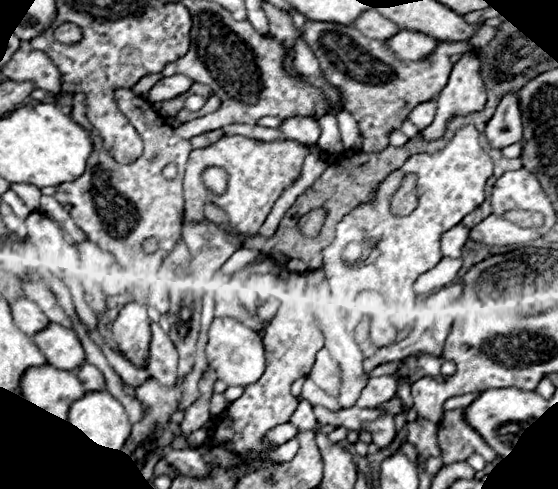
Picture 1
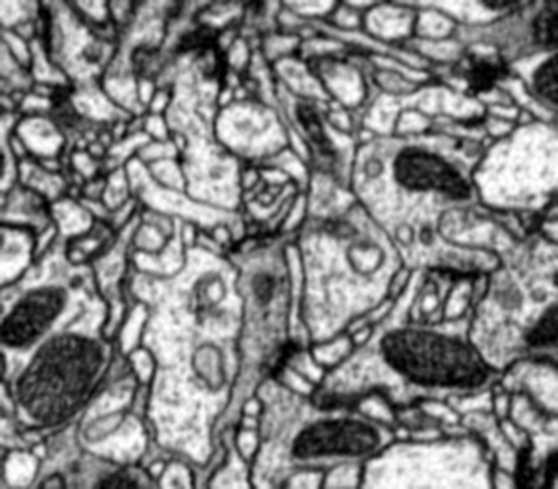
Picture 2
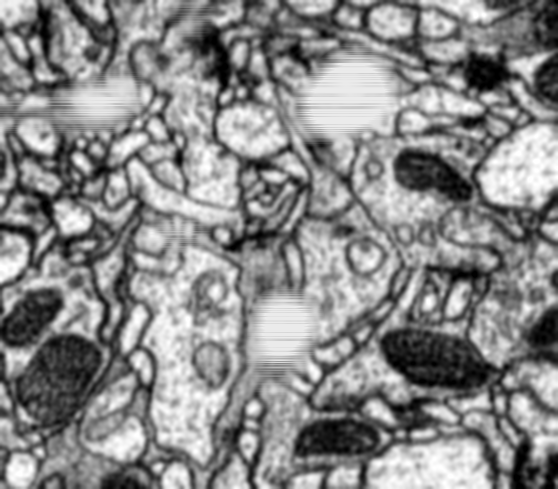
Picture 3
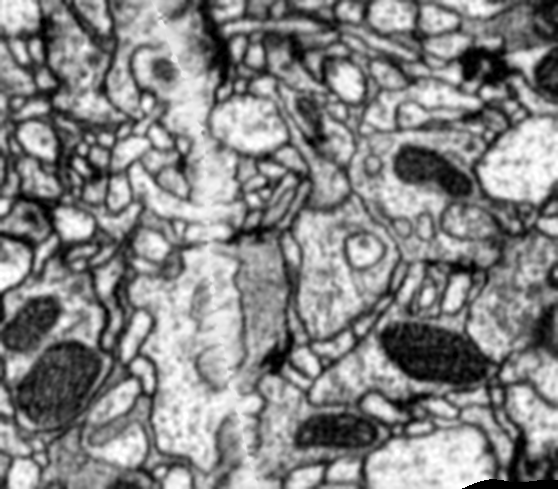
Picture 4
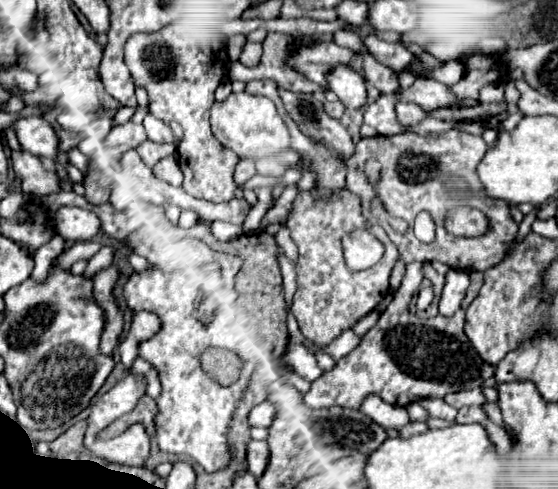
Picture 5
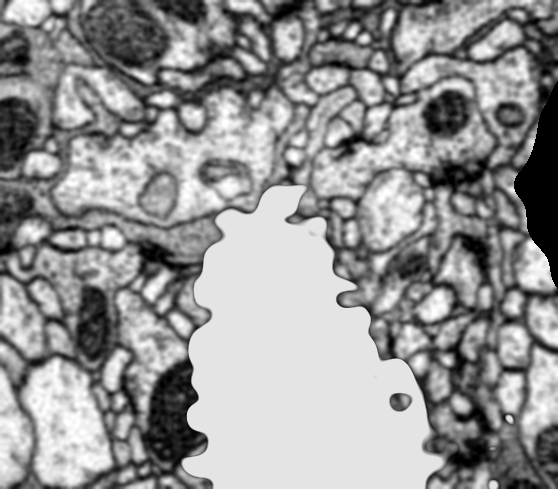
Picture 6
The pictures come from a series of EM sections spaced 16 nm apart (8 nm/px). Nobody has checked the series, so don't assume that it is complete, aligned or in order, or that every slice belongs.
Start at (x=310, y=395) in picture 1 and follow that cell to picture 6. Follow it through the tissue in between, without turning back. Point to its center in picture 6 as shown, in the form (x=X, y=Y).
(x=351, y=115)

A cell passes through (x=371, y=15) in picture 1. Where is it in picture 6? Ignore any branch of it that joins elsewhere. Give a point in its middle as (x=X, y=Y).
(x=58, y=340)

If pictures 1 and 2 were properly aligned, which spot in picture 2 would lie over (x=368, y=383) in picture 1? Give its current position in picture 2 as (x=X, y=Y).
(x=127, y=191)

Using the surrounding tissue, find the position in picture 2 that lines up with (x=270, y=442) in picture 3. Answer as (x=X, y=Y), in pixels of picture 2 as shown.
(x=270, y=442)

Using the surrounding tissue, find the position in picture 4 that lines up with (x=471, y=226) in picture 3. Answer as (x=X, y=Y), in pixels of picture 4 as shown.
(x=469, y=220)

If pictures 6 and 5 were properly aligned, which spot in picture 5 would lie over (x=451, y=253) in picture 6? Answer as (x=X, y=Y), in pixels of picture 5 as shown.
(x=298, y=69)

